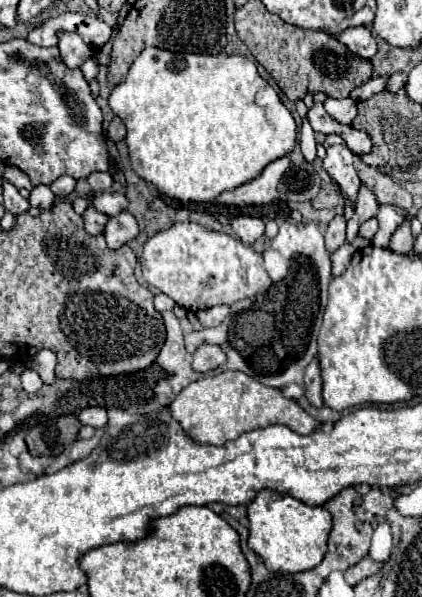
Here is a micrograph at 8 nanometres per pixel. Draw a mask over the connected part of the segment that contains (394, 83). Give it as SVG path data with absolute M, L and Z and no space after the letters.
M392 73L386 81L386 89L388 93L398 93L402 87L406 85L406 73Z

